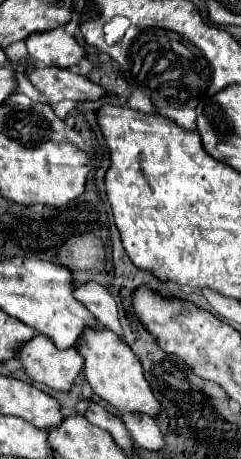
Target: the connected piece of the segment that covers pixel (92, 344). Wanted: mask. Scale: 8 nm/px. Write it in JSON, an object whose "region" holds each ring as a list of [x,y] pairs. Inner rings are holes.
{"region":[[[104,326],[96,328],[96,332],[84,332],[76,350],[84,358],[84,378],[102,400],[110,402],[120,412],[142,412],[148,416],[156,416],[160,412],[160,404],[144,380],[140,360],[118,334]]]}

